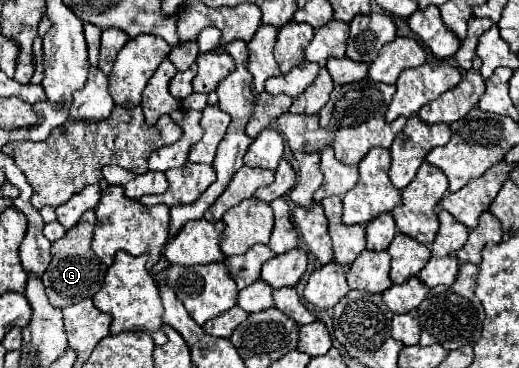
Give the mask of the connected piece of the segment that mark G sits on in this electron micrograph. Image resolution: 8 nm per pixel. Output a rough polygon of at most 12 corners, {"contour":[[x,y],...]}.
{"contour":[[96,215],[52,243],[42,275],[58,309],[94,297],[108,267],[90,249]]}

